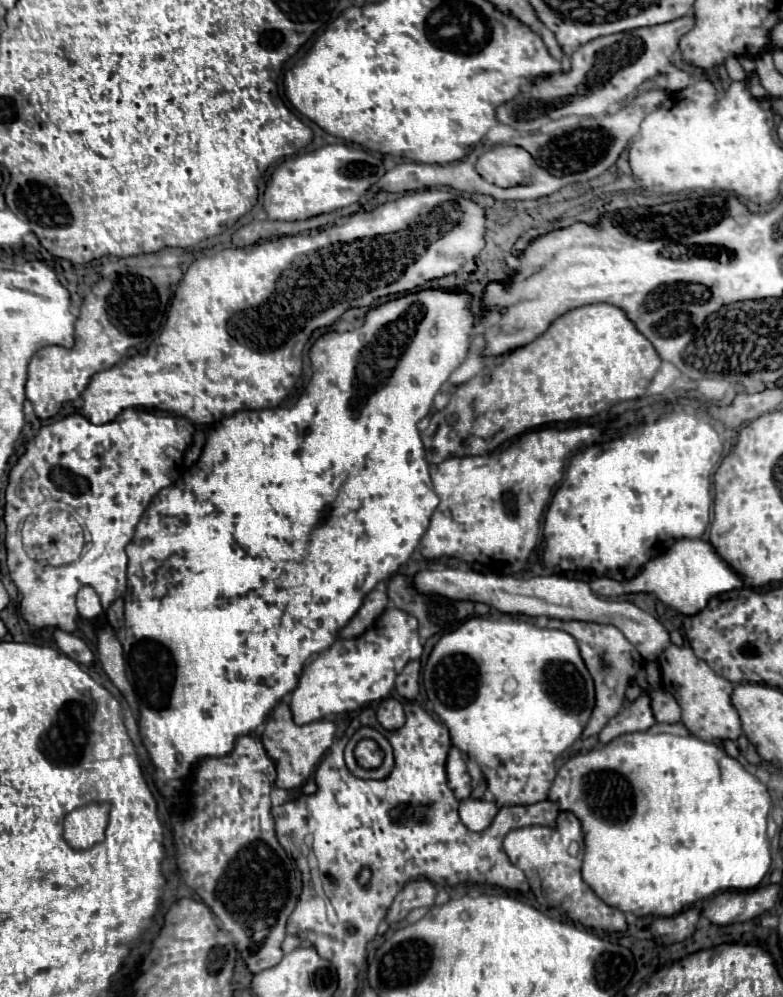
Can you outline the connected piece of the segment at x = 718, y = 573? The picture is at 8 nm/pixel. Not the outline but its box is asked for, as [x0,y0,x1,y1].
[591,538,743,616]

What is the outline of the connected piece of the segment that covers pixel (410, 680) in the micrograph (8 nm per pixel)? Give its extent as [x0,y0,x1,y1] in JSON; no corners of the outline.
[395,660,419,700]

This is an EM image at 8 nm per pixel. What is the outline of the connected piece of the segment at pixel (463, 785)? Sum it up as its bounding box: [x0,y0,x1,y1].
[447,750,471,800]

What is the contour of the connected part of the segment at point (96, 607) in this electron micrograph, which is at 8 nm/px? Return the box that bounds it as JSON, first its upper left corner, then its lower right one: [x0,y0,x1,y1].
[77,586,103,622]

